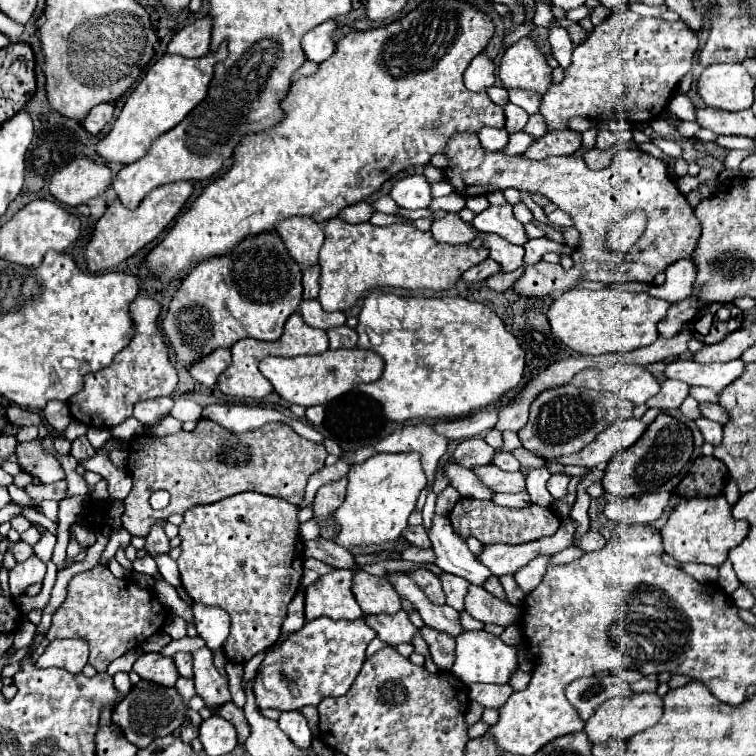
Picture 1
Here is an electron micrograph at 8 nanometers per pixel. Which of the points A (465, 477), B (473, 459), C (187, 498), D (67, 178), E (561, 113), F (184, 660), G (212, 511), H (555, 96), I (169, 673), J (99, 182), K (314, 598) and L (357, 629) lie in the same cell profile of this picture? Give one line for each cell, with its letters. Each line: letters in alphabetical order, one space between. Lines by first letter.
A
B
C
D J
E H
F
G
I
K
L

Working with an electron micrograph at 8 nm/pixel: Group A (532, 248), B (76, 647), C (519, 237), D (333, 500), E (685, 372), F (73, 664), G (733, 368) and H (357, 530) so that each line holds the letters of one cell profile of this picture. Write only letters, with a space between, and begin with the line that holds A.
A
B F
C
D
E G
H

